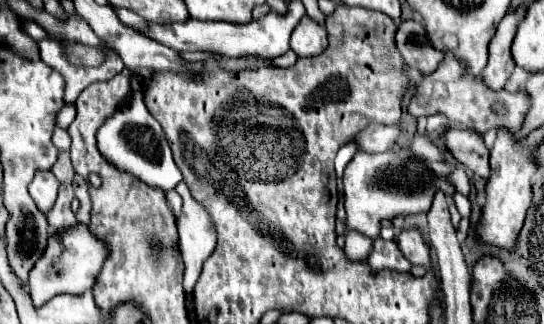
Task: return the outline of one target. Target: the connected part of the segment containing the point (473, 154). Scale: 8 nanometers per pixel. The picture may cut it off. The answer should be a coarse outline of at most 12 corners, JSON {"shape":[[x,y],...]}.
{"shape":[[452,128],[448,150],[474,174],[490,178],[490,150],[478,132]]}

